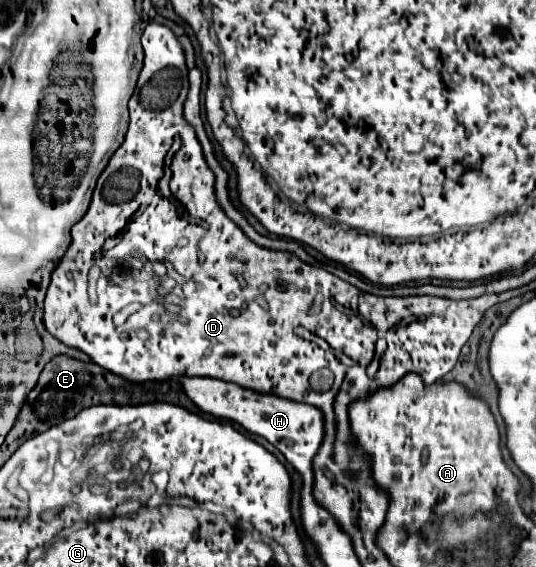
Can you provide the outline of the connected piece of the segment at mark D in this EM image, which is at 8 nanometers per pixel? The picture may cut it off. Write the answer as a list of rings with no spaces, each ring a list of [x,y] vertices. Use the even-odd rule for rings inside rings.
[[[151,23],[143,31],[141,45],[145,51],[143,69],[135,87],[133,97],[129,99],[129,113],[131,123],[129,131],[125,135],[123,145],[113,153],[109,165],[97,179],[97,187],[93,191],[91,205],[83,219],[73,225],[71,229],[71,245],[63,259],[57,263],[51,275],[51,285],[47,289],[45,297],[45,327],[51,335],[61,339],[63,343],[77,347],[85,353],[91,353],[93,361],[101,367],[131,379],[131,381],[149,381],[149,379],[171,379],[175,375],[207,375],[217,377],[223,381],[237,383],[245,389],[263,393],[263,395],[277,395],[287,397],[289,401],[307,403],[325,415],[324,438],[313,459],[313,497],[315,501],[331,511],[337,517],[337,523],[343,525],[343,531],[353,539],[369,539],[369,545],[375,545],[375,533],[385,521],[385,497],[369,485],[369,473],[365,473],[365,457],[357,457],[353,449],[347,447],[349,441],[349,421],[347,421],[347,409],[345,405],[349,399],[363,395],[365,391],[359,391],[359,387],[347,387],[351,393],[335,393],[339,391],[347,372],[345,366],[339,359],[335,359],[332,349],[323,350],[313,341],[307,341],[295,333],[297,325],[303,325],[305,329],[313,331],[315,335],[321,333],[321,339],[329,343],[329,347],[345,353],[351,357],[357,365],[357,333],[373,333],[373,339],[383,337],[387,341],[387,347],[381,355],[379,369],[375,371],[375,377],[371,377],[371,385],[367,387],[379,387],[379,385],[393,385],[401,379],[407,371],[421,373],[425,383],[435,383],[443,375],[447,375],[453,365],[459,359],[461,347],[471,337],[475,325],[481,321],[483,313],[493,307],[495,303],[509,301],[511,297],[519,295],[519,289],[511,289],[499,295],[485,295],[477,299],[465,299],[465,301],[449,301],[439,297],[375,297],[369,293],[359,291],[357,287],[345,283],[343,279],[335,277],[333,273],[305,265],[291,253],[273,253],[269,249],[261,249],[259,245],[253,245],[239,229],[233,225],[225,213],[221,213],[215,197],[213,197],[213,173],[205,165],[201,145],[183,121],[183,101],[187,97],[187,67],[185,67],[185,55],[183,49],[173,35],[171,29]],[[175,135],[183,139],[181,149],[175,153],[175,159],[171,163],[171,183],[169,189],[173,197],[183,205],[183,221],[177,217],[177,221],[157,221],[157,229],[177,229],[177,233],[141,233],[141,229],[149,229],[149,225],[141,225],[137,221],[138,209],[141,205],[147,205],[147,217],[171,217],[177,215],[176,207],[158,191],[158,181],[163,176],[163,167],[167,151],[173,145]],[[140,179],[140,189],[144,197],[137,201],[137,181]],[[105,185],[109,185],[109,193],[117,197],[113,205],[109,205],[109,233],[105,233]],[[125,307],[133,307],[127,315],[125,323],[115,325],[113,317],[123,311]],[[359,315],[369,323],[359,323]],[[327,367],[335,373],[335,383],[331,391],[319,393],[313,391],[309,385],[309,377],[315,369]],[[345,473],[357,473],[357,481],[349,481]]]

